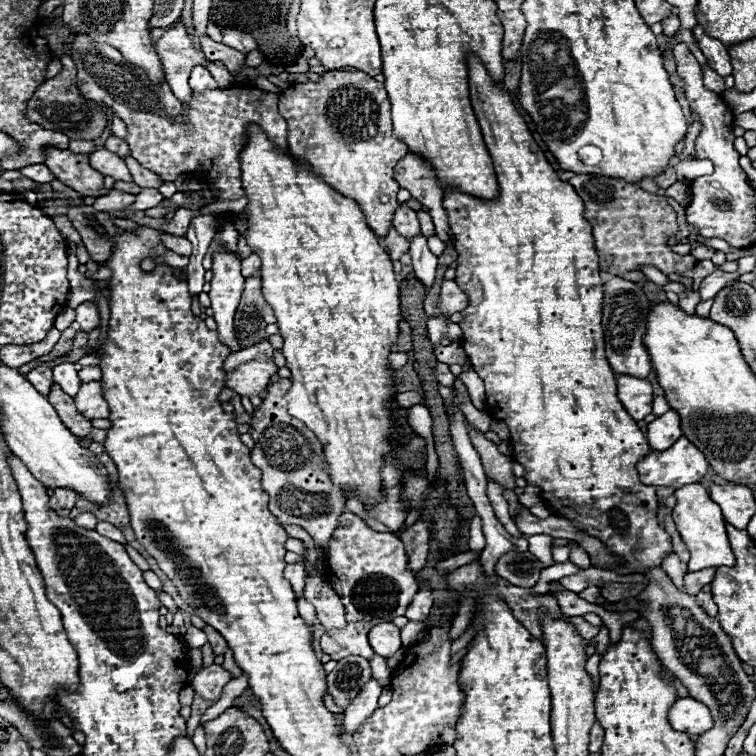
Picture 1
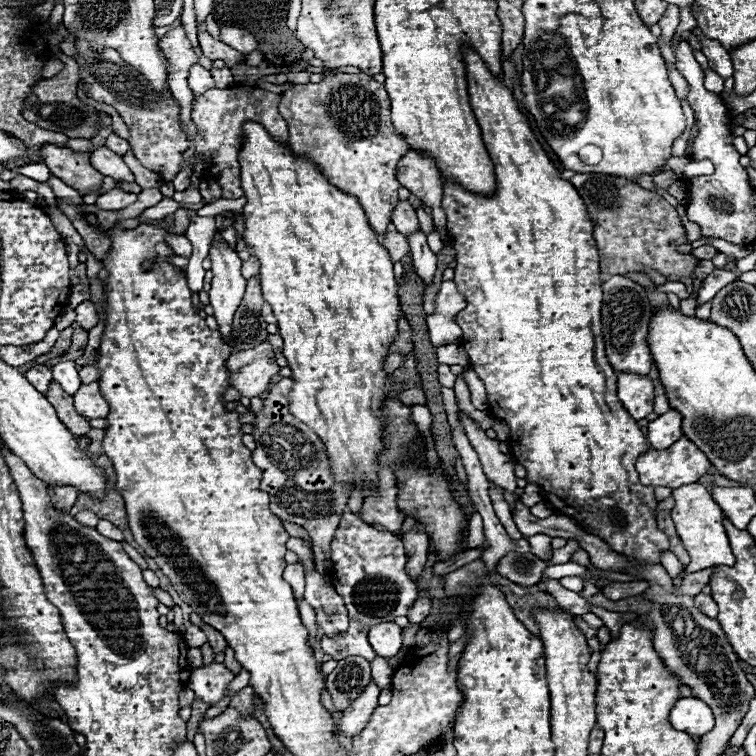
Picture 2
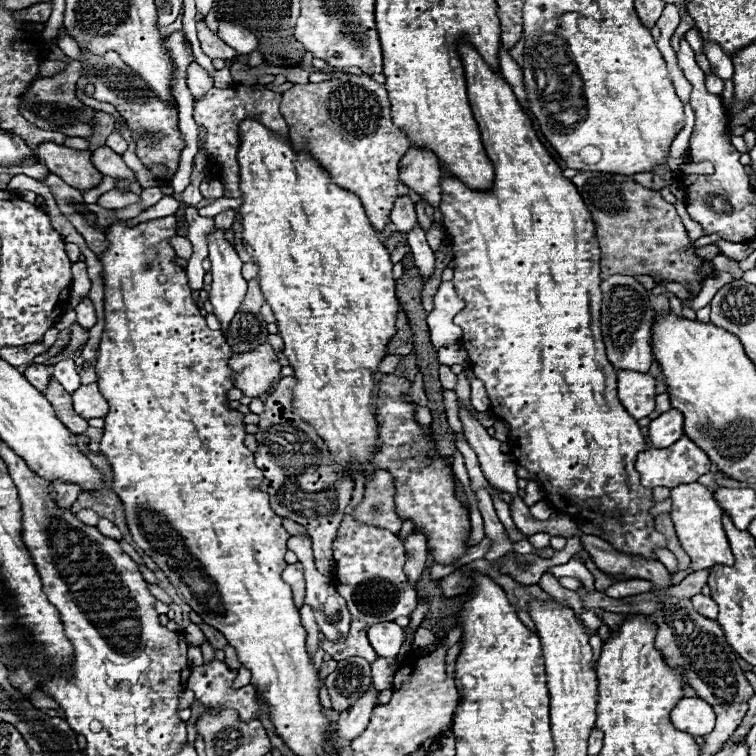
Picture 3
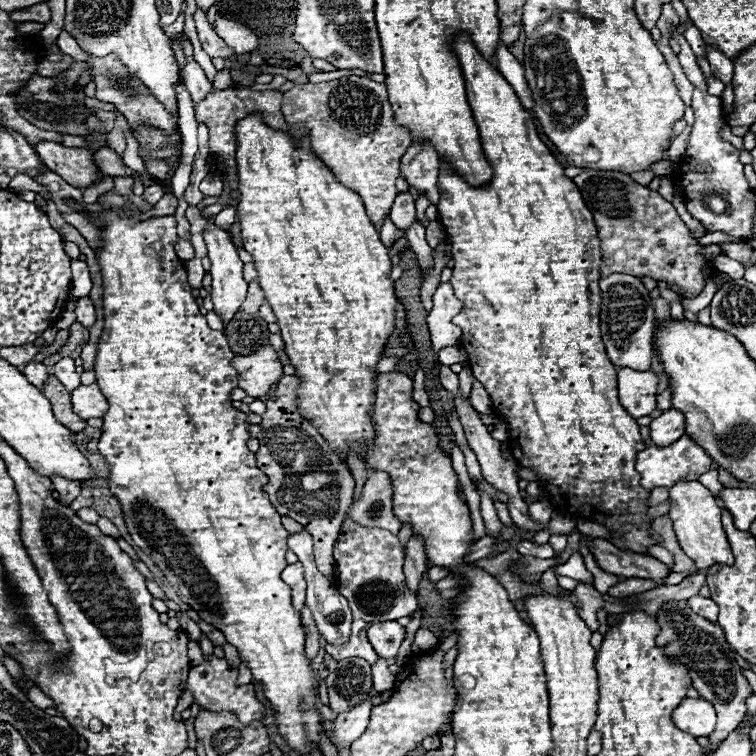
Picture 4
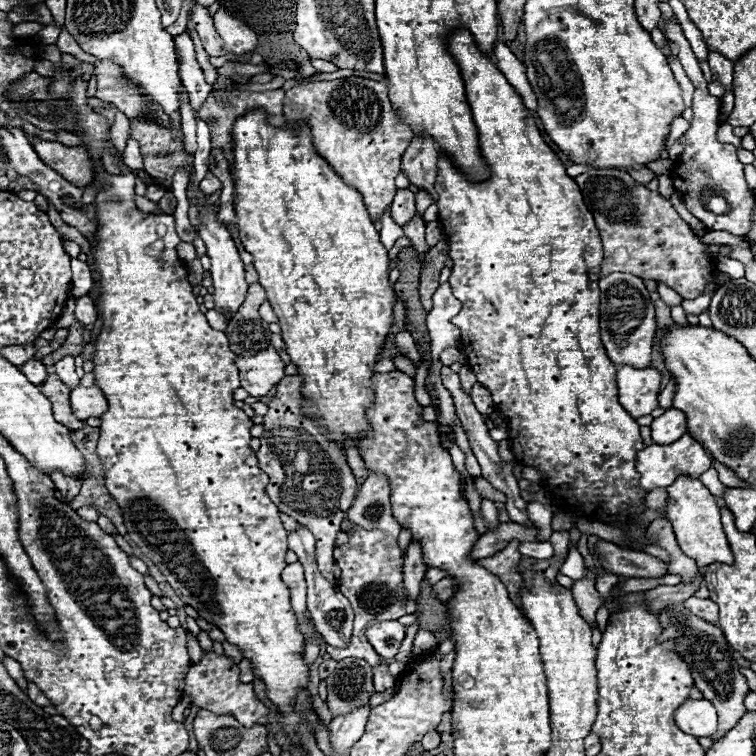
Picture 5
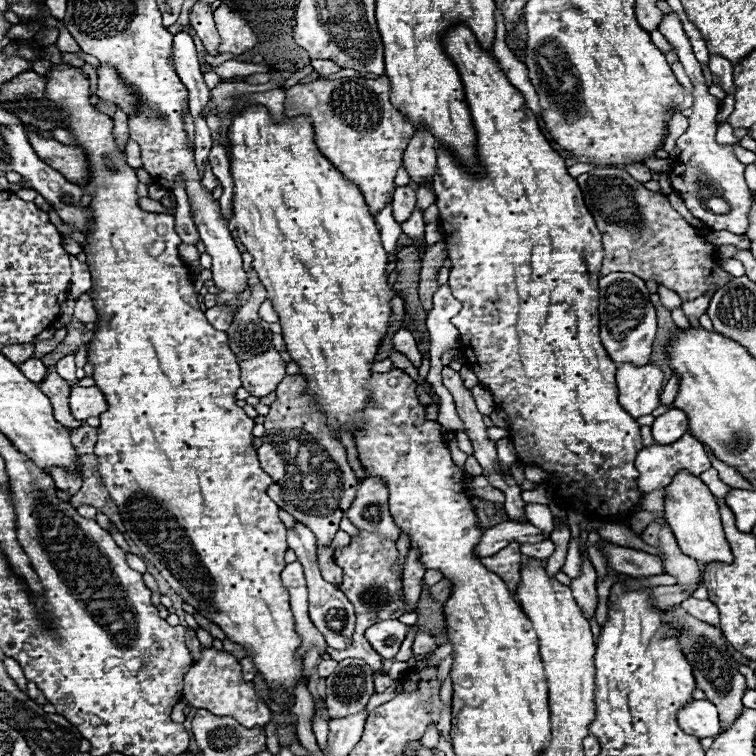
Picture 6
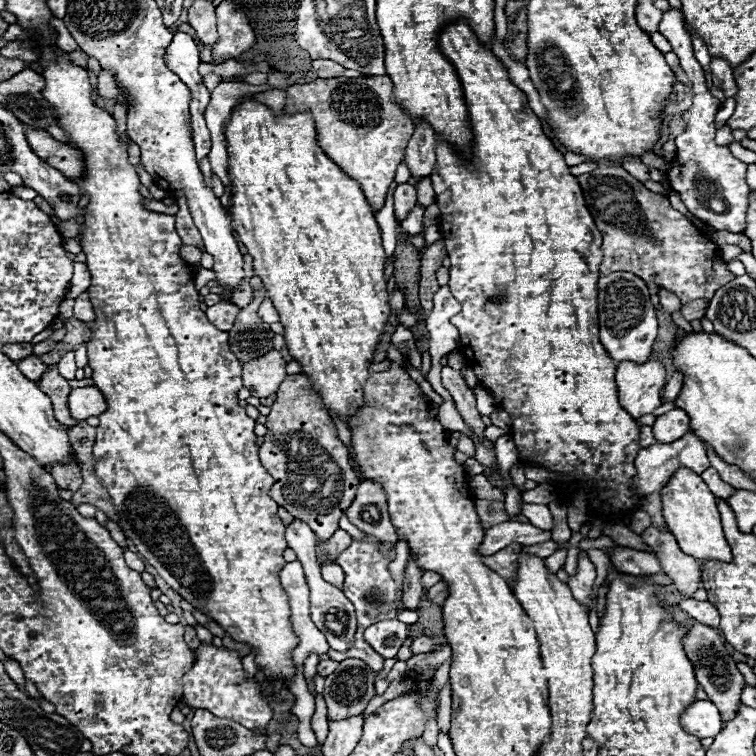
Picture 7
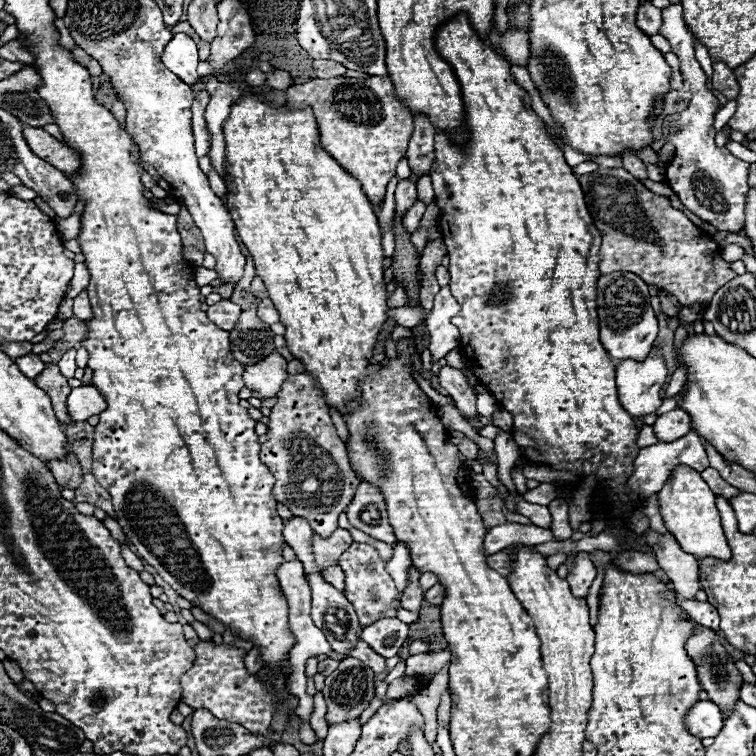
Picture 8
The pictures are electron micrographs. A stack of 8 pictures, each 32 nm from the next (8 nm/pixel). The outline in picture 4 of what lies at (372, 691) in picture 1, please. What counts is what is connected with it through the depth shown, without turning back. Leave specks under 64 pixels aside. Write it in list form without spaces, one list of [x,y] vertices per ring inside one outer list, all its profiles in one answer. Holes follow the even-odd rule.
[[[366,698],[358,706],[354,706],[350,712],[342,712],[332,722],[330,740],[338,750],[348,748],[366,730],[370,720],[370,710],[372,710],[372,698]]]

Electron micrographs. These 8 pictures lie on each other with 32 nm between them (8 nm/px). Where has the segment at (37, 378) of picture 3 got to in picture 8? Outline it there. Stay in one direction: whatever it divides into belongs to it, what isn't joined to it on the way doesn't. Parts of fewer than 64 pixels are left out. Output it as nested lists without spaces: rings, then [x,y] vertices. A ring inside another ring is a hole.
[[[36,354],[22,356],[22,360],[16,360],[16,364],[18,364],[18,368],[20,368],[28,378],[32,378],[32,380],[46,368],[46,364],[44,364]]]

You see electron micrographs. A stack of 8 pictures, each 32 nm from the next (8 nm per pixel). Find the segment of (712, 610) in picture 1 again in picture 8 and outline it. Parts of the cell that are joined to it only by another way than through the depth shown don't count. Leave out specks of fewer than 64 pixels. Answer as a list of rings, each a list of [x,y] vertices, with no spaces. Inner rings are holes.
[[[680,600],[680,608],[696,622],[696,624],[702,624],[706,628],[712,628],[718,632],[718,612],[712,604],[708,602],[698,602],[698,600]]]

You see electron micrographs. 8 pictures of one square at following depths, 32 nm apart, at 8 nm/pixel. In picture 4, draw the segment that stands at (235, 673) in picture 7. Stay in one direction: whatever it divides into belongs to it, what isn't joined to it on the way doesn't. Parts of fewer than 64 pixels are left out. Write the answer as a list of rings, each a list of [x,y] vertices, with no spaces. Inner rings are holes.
[[[212,656],[210,660],[204,660],[200,666],[192,666],[188,680],[186,680],[186,690],[190,690],[194,694],[194,700],[210,712],[236,712],[240,722],[250,724],[254,720],[262,720],[264,718],[264,706],[256,700],[254,696],[254,686],[246,684],[246,686],[236,686],[236,678],[238,678],[238,670],[230,668],[228,662],[222,658]]]

